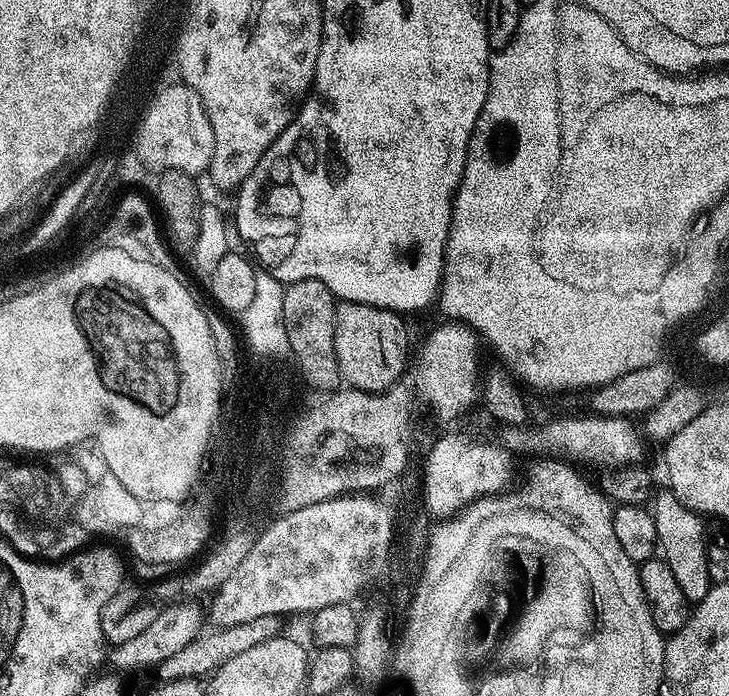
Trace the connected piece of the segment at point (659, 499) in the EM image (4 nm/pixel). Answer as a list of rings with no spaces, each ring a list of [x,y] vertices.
[[[663,491],[655,493],[654,503],[650,508],[654,526],[658,530],[658,552],[666,566],[670,566],[670,571],[678,581],[682,594],[686,594],[689,605],[695,606],[702,598],[706,598],[713,585],[708,570],[708,548],[704,544],[705,521],[696,512],[682,506],[682,502],[674,498],[672,491]]]

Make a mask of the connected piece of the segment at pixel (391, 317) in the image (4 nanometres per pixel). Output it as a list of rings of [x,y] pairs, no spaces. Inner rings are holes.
[[[349,300],[337,303],[336,321],[334,322],[334,350],[338,354],[338,366],[340,367],[341,377],[351,387],[362,390],[363,392],[384,392],[391,384],[399,380],[400,375],[404,372],[405,367],[410,359],[410,348],[408,352],[408,328],[404,325],[405,317],[399,312],[391,312],[388,308],[379,308],[378,306],[370,306],[369,304],[355,304]]]

